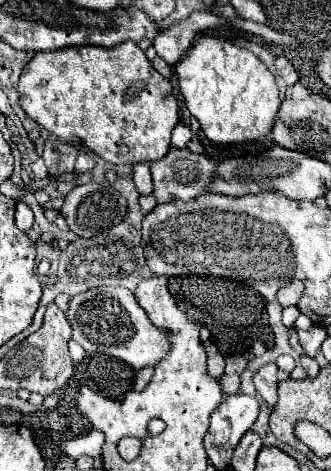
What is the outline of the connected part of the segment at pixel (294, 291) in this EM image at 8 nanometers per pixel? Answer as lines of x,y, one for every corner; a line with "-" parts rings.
291,281
289,285
281,287
281,291
277,293
277,301
283,305
283,307
289,307
291,305
297,305
303,295
303,287
301,283
297,281

